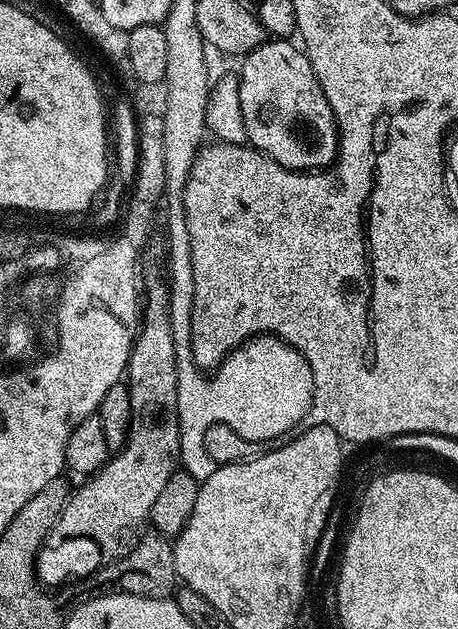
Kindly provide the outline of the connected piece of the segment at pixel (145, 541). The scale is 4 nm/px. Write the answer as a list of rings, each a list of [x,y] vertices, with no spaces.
[[[141,534],[136,546],[124,558],[101,567],[100,570],[87,576],[83,583],[84,588],[81,589],[79,596],[81,600],[90,599],[93,595],[109,595],[115,591],[155,599],[169,598],[178,586],[172,543],[163,535]]]

